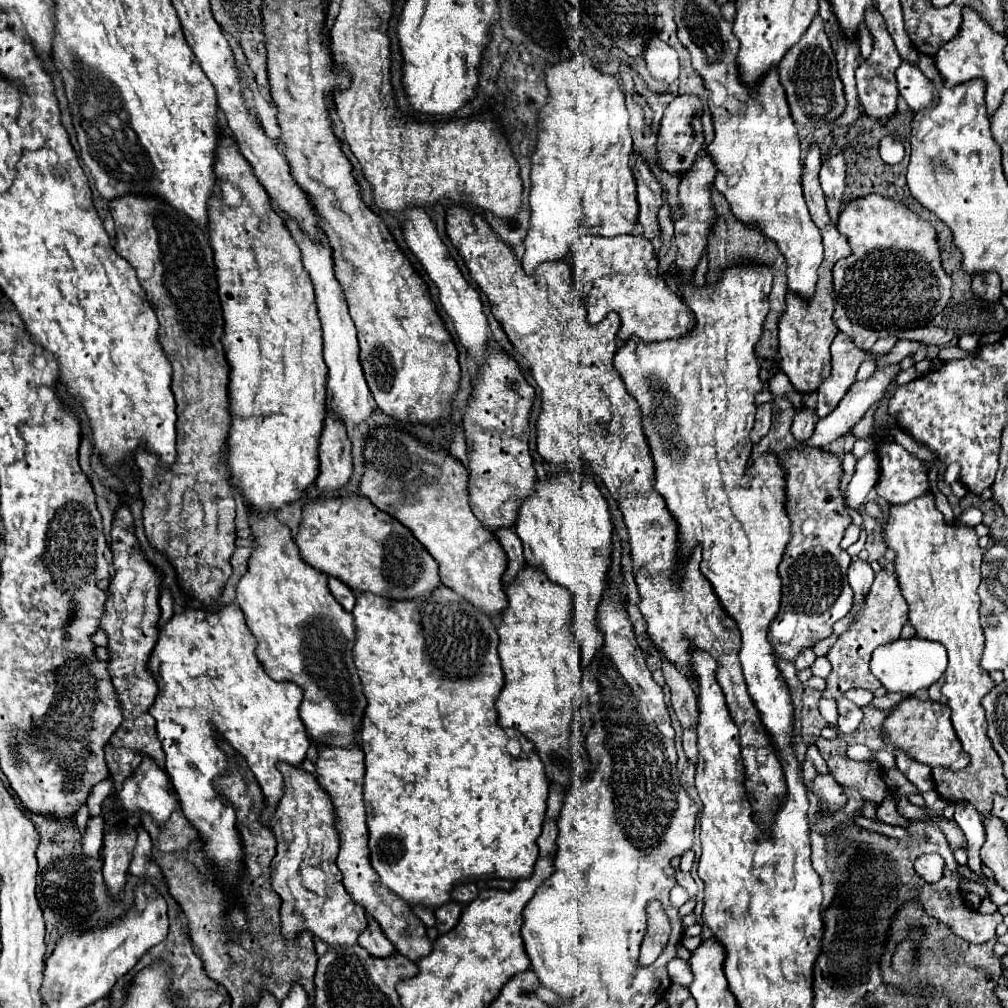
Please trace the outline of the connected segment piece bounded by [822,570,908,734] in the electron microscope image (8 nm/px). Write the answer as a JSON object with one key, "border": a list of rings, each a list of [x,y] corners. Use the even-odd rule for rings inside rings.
{"border":[[[882,570],[876,574],[874,584],[870,588],[870,592],[866,594],[866,606],[862,610],[862,616],[856,624],[850,626],[848,632],[844,632],[838,642],[832,646],[832,650],[826,654],[826,658],[832,664],[832,674],[826,678],[828,680],[828,688],[822,692],[824,698],[834,698],[838,704],[838,732],[840,734],[852,734],[858,724],[862,722],[864,712],[854,706],[852,702],[848,702],[844,698],[844,692],[850,688],[868,688],[868,690],[876,690],[882,684],[878,682],[878,678],[870,672],[870,654],[876,646],[880,644],[888,644],[892,640],[900,638],[900,630],[902,626],[908,622],[908,606],[906,600],[900,594],[896,576]]]}

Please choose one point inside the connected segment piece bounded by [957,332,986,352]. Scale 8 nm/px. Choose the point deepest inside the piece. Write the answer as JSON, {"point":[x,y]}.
{"point":[968,342]}

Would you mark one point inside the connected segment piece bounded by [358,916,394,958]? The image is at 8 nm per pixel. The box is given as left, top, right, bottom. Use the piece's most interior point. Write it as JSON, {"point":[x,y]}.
{"point":[373,939]}

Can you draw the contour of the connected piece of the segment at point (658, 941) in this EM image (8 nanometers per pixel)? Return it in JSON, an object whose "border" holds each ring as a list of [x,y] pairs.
{"border":[[[650,900],[648,902],[646,916],[648,916],[648,928],[646,928],[642,946],[640,946],[640,956],[638,956],[638,964],[640,966],[652,964],[660,956],[660,952],[662,952],[664,944],[668,942],[668,936],[670,936],[668,916],[662,910],[658,900]]]}

